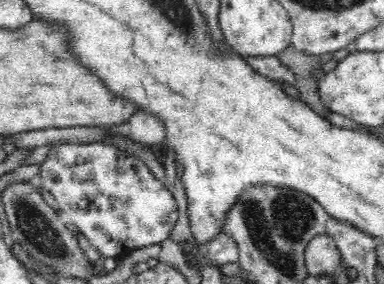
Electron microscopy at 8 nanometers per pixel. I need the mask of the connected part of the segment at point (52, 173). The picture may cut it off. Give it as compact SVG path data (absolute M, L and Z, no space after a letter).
M112 144L50 145L38 174L41 187L58 202L63 219L74 224L104 257L124 257L138 248L164 242L179 217L172 191L154 177L146 162Z

